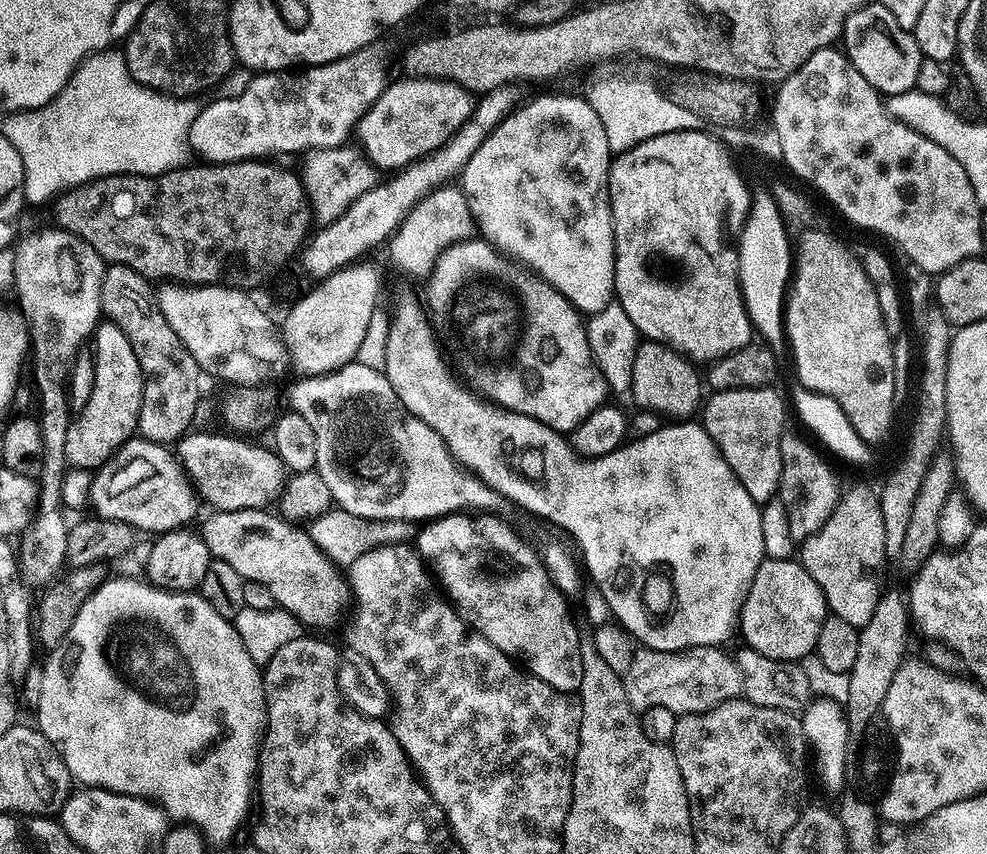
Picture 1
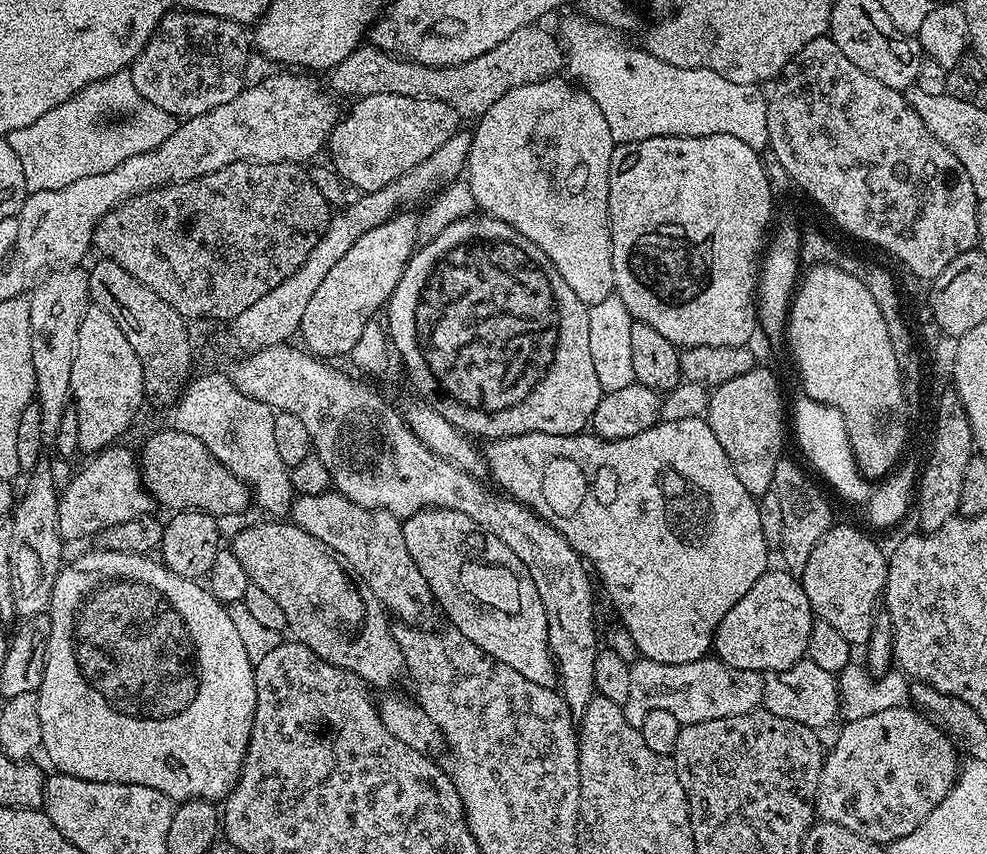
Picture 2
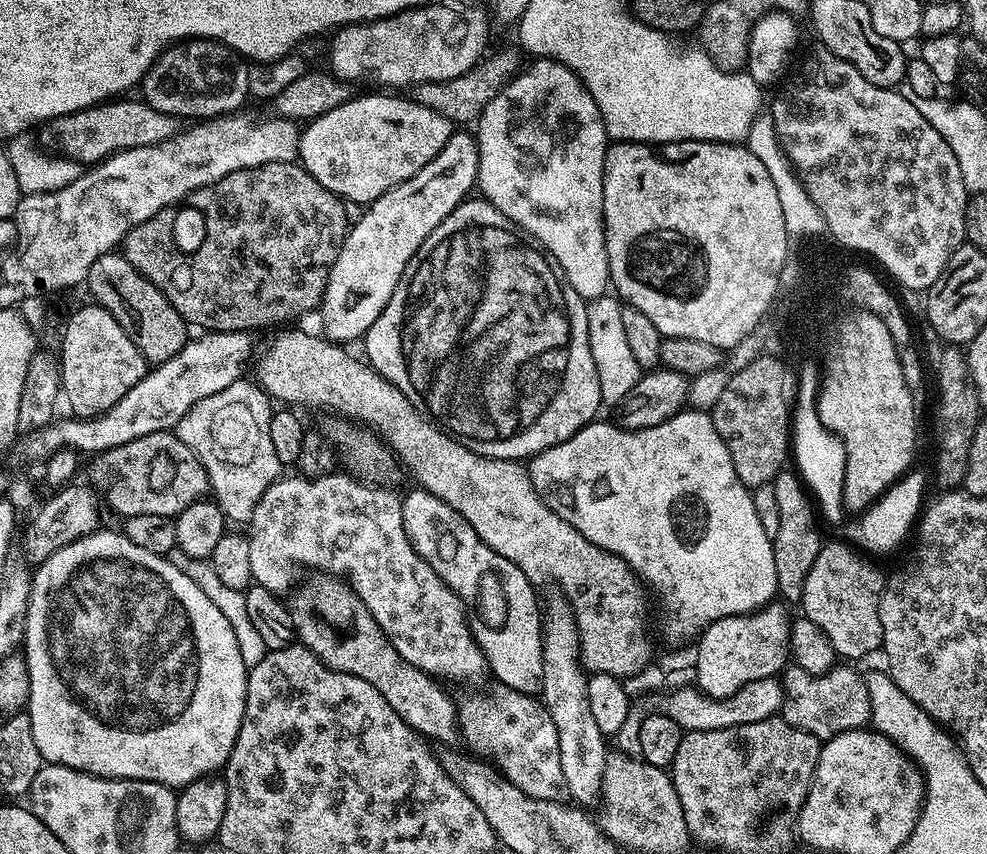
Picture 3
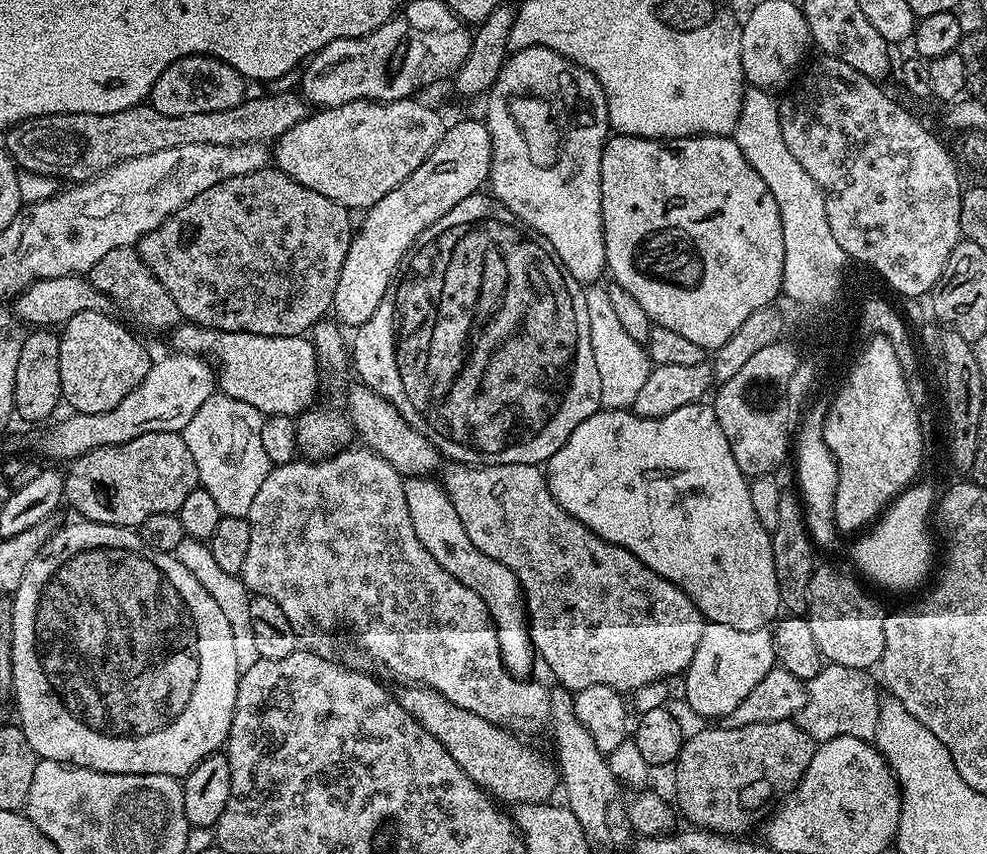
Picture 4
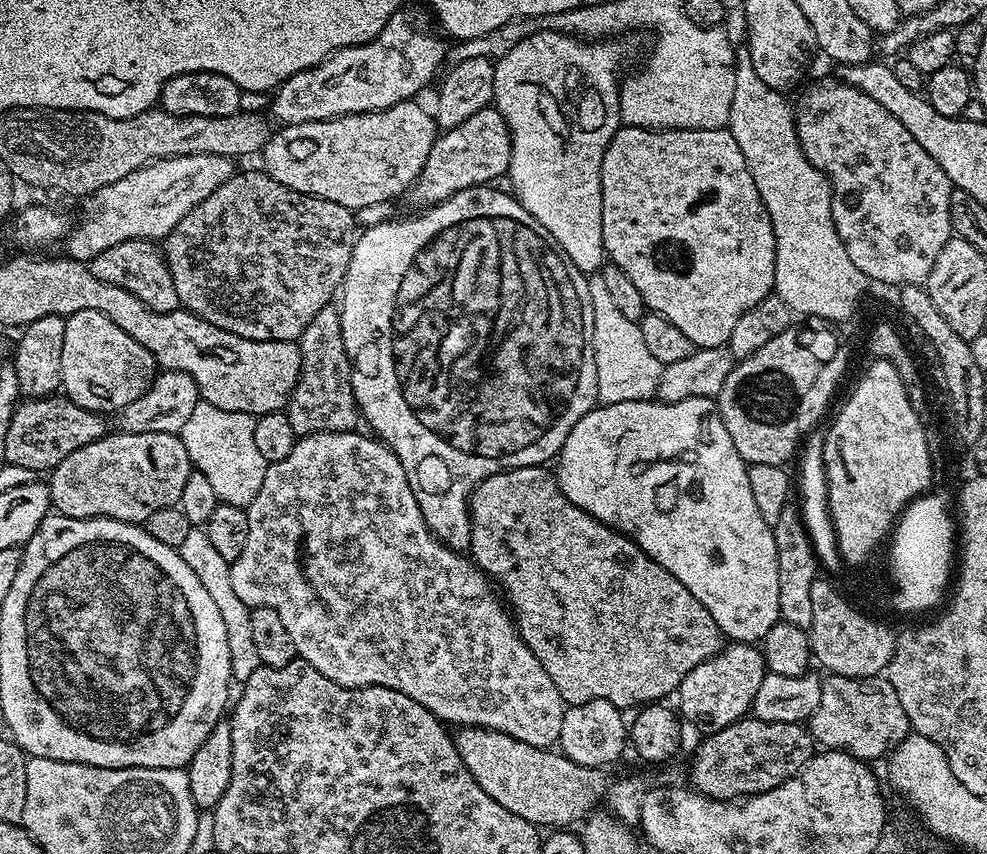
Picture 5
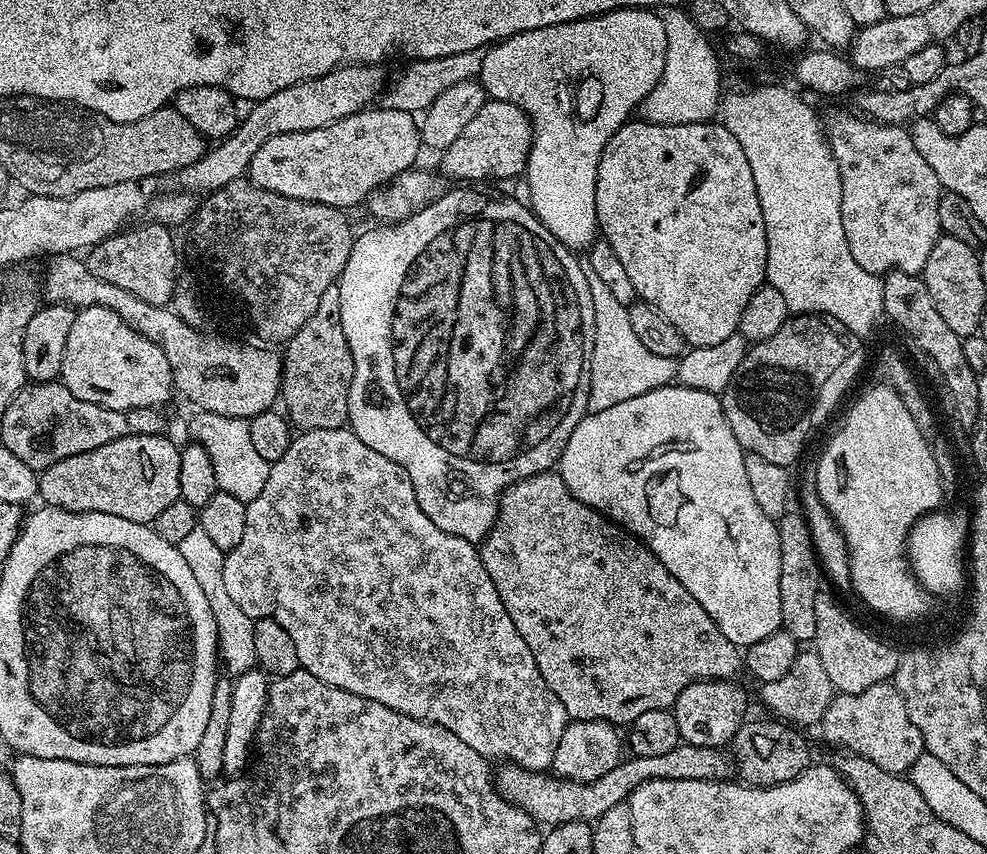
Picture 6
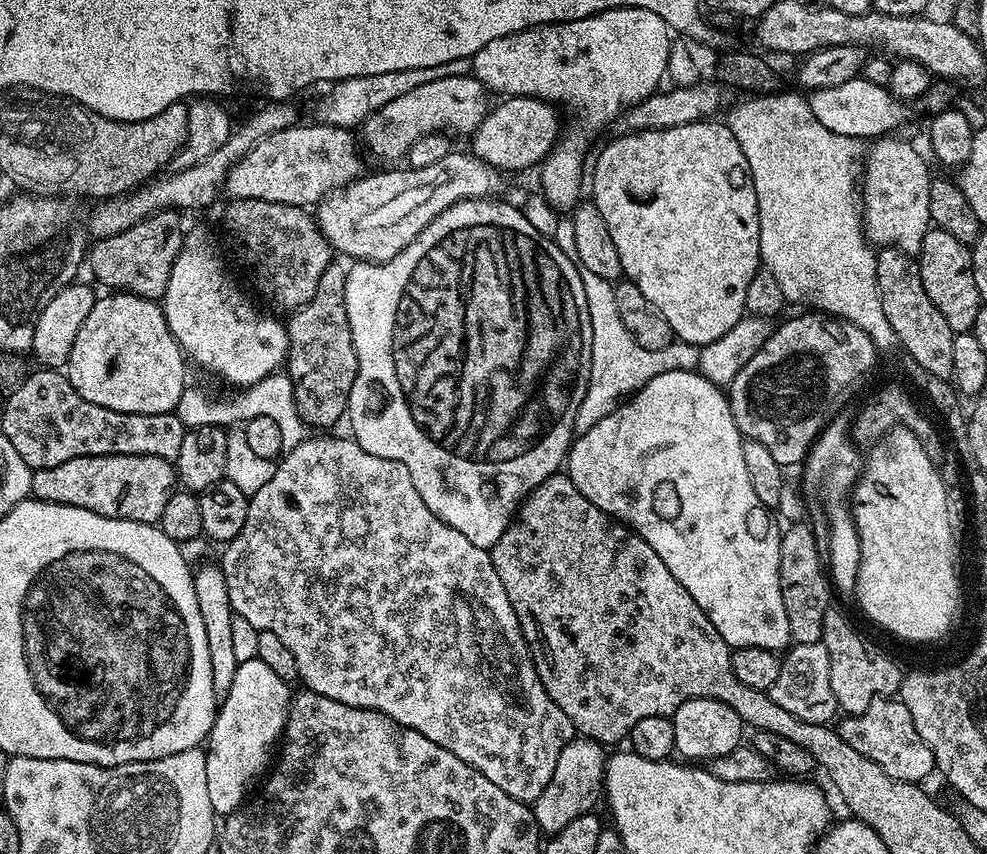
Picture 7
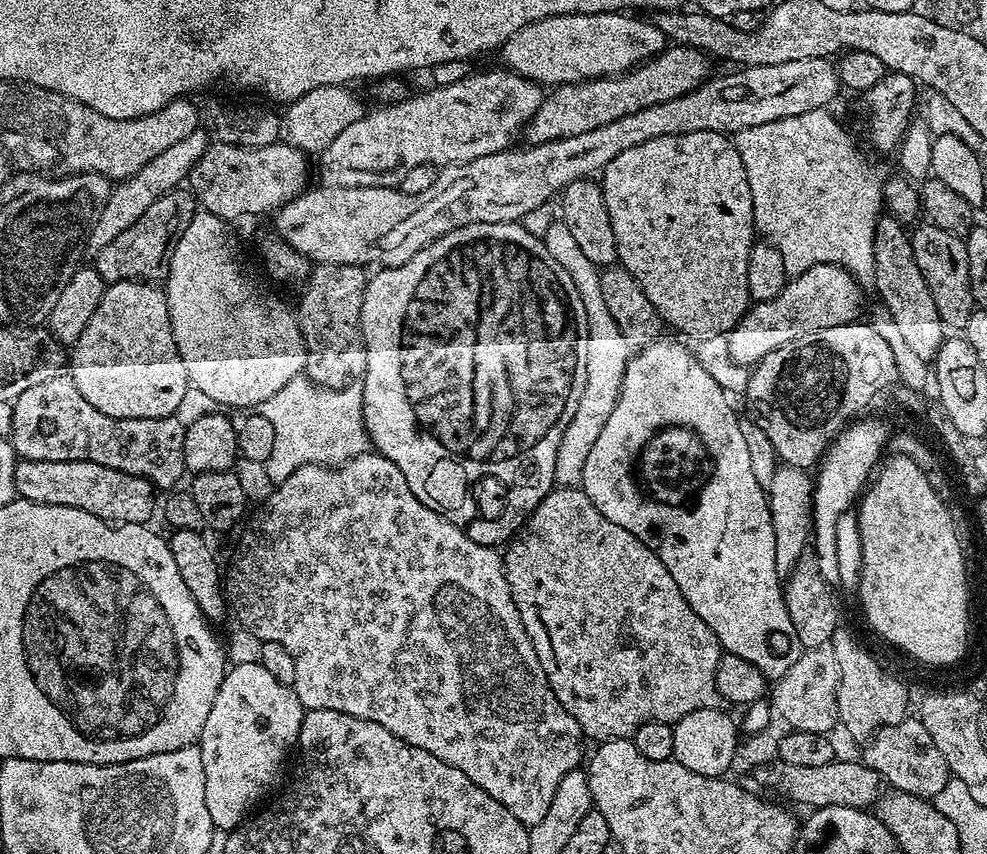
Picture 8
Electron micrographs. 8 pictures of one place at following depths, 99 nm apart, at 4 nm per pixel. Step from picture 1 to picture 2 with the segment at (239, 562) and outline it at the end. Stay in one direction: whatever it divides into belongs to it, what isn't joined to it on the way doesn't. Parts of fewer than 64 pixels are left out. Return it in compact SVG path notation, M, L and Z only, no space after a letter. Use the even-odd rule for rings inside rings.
M267 521L242 529L230 541L232 553L241 563L242 570L246 571L249 583L262 586L262 590L266 590L266 594L270 594L270 598L282 606L282 614L286 614L288 628L292 632L291 639L295 643L305 644L314 650L314 654L318 654L318 658L345 668L373 689L390 687L405 671L404 655L400 652L394 632L388 629L390 616L380 599L366 587L363 580L354 575L346 558L332 547L294 523Z

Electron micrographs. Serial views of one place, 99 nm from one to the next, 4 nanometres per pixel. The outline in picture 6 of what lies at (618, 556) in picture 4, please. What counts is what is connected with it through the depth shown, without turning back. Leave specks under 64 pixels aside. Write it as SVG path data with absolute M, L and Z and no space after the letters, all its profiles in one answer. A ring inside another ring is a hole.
M559 471L539 472L527 476L525 480L515 480L509 488L505 488L498 497L496 520L478 551L482 566L486 566L486 574L490 574L490 582L494 582L494 590L498 590L498 598L502 598L502 606L506 606L506 614L510 614L514 626L518 626L518 634L522 634L526 646L530 646L534 662L546 686L550 686L554 698L562 702L572 720L605 720L608 724L627 726L634 722L634 718L638 718L638 714L646 714L646 710L671 709L678 694L682 694L686 686L697 684L700 680L732 680L735 672L741 671L741 649L731 644L722 630L718 630L718 626L712 621L710 614L702 610L694 594L690 594L690 590L686 590L686 586L682 586L682 582L678 582L678 578L674 578L670 570L666 570L666 566L662 566L654 553L631 532L624 531L619 524L611 523L601 512L595 512L593 508L574 498Z

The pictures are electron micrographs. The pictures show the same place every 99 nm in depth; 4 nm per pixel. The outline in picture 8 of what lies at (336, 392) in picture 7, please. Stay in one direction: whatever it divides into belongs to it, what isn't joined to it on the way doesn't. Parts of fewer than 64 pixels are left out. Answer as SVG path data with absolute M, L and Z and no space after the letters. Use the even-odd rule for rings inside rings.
M316 264L308 273L300 296L300 308L295 309L296 321L300 324L300 333L304 339L304 349L308 357L304 363L304 372L319 388L345 388L363 381L366 370L366 346L360 329L360 311L364 301L364 291L369 277L364 276L365 269L359 264Z

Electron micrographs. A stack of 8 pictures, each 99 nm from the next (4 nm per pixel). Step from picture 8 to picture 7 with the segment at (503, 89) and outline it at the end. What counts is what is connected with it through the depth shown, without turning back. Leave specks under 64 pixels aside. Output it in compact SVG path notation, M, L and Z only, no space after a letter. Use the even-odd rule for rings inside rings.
M471 74L434 78L434 82L422 82L422 86L417 86L416 89L410 90L407 94L402 94L402 98L394 98L394 102L382 106L382 110L370 114L370 118L364 121L362 125L362 131L364 131L364 140L362 136L363 147L364 144L368 147L368 152L374 159L385 160L388 163L385 165L392 166L403 161L411 147L426 135L457 132L458 135L464 136L464 138L471 137L490 111L488 98L490 98L489 90Z

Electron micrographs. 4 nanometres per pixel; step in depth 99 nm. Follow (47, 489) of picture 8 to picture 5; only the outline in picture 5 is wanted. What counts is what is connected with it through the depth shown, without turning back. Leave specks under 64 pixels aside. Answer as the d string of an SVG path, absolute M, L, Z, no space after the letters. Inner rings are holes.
M119 430L105 434L100 440L90 442L74 454L66 454L62 462L52 469L46 483L50 490L52 508L61 516L79 520L121 520L124 524L143 525L154 510L175 508L186 490L186 478L194 470L181 437L174 432L151 432L150 434L130 434Z

